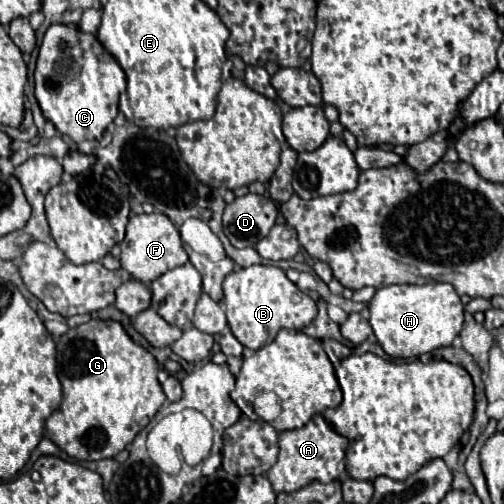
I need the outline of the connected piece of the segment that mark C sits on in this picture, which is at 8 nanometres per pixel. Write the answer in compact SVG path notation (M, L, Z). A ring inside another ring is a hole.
M54 24L46 30L44 42L40 46L34 78L36 78L36 100L42 108L44 118L52 122L58 132L68 136L76 144L84 140L92 140L92 142L102 140L104 130L118 114L118 96L122 90L126 90L124 70L114 60L114 56L104 50L98 38L94 34L86 34L64 24Z

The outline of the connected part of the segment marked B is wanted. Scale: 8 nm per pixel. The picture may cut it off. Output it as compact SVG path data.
M254 264L230 272L224 280L224 310L232 334L244 348L250 350L258 350L270 344L280 328L302 330L316 318L314 300L300 292L296 284L286 278L284 270L270 264Z

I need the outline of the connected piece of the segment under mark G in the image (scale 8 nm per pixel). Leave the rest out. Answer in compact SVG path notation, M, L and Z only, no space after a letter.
M90 320L68 330L56 344L58 378L62 384L62 404L46 420L48 438L76 460L104 460L122 452L136 434L154 418L166 396L158 382L158 362L154 356L132 342L124 328L114 320Z

